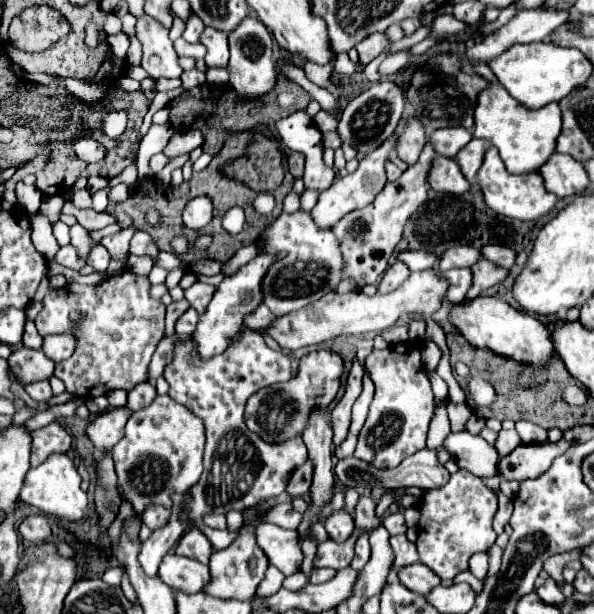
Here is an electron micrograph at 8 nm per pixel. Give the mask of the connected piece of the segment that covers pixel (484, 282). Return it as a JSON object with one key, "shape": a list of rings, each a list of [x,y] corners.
{"shape":[[[487,259],[479,261],[479,265],[473,265],[471,271],[473,271],[473,287],[469,289],[467,297],[481,295],[481,291],[485,291],[497,283],[503,283],[509,275],[509,269],[495,265],[493,261],[487,261]]]}

